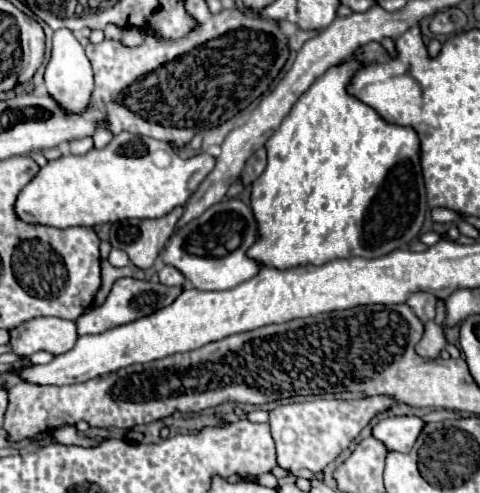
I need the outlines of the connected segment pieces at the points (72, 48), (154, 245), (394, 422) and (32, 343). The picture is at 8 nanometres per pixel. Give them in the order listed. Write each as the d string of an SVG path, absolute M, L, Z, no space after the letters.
M60 29L54 31L54 41L52 41L52 57L46 65L46 73L44 73L44 83L46 83L46 91L48 95L60 105L60 109L68 115L76 113L84 113L88 103L90 103L90 95L94 89L94 79L92 79L92 67L90 61L84 53L84 47L76 41L76 37L72 35L72 31L68 29Z
M176 207L160 219L126 219L114 223L110 227L110 245L126 251L136 267L148 269L172 237L182 211L182 207Z
M388 417L378 421L372 435L380 439L388 451L408 453L422 433L424 425L426 423L420 417Z
M36 317L18 327L8 329L12 353L20 357L30 357L36 351L48 351L60 355L70 351L76 343L76 325L74 321L58 317Z

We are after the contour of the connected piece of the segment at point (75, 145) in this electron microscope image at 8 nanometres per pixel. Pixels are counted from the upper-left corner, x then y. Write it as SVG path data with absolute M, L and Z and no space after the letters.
M84 137L84 139L76 139L70 143L70 153L74 155L84 155L86 151L90 151L94 147L94 141L92 137Z

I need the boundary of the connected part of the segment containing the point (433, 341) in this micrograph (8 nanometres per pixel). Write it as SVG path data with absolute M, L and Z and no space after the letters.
M428 321L424 337L416 345L416 353L422 357L428 357L428 359L436 359L440 355L440 351L446 349L446 345L448 345L448 341L446 341L446 333L442 331L442 327L436 325L434 321Z

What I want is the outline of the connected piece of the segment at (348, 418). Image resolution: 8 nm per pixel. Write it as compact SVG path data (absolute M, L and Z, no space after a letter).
M374 395L374 397L360 397L354 401L314 399L276 407L274 411L270 411L270 427L272 427L272 437L276 441L278 465L282 469L306 467L310 471L320 471L322 467L332 463L342 451L346 451L350 443L378 413L388 411L396 403L398 401L390 395Z

